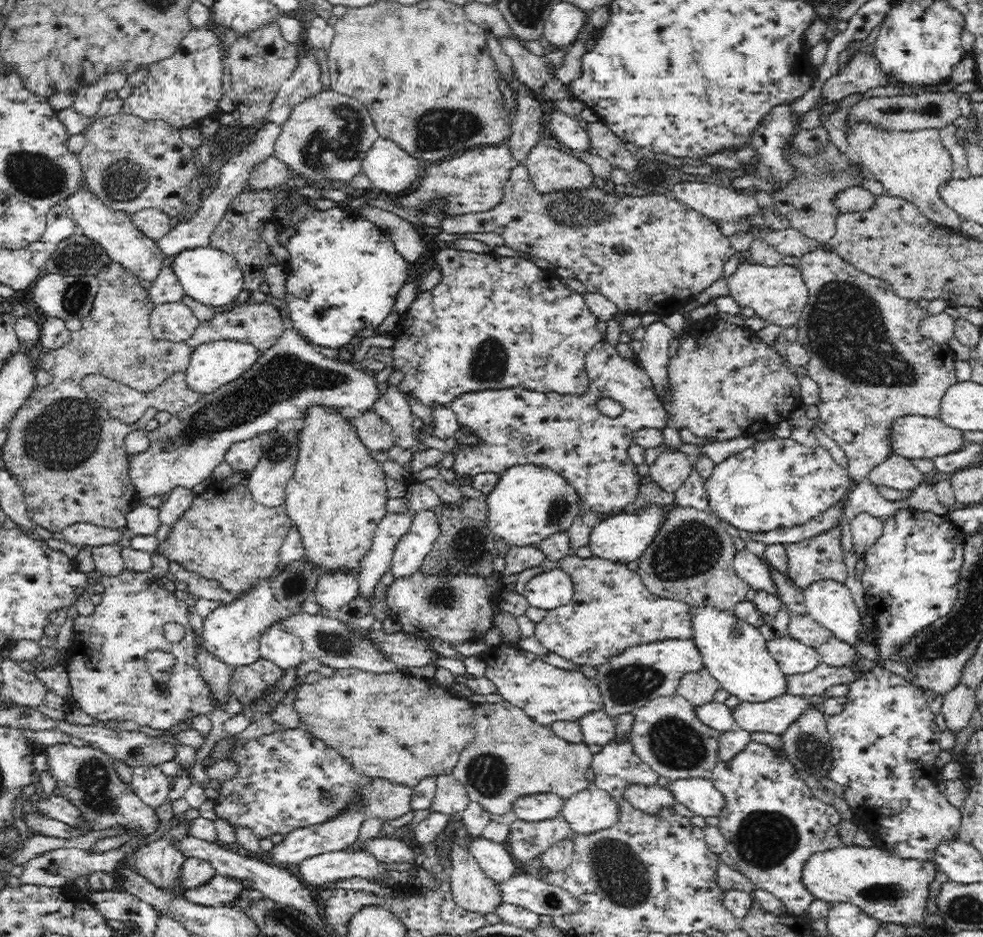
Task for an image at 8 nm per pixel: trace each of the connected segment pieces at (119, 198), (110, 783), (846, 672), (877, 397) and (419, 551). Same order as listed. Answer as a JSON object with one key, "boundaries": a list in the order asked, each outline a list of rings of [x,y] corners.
{"boundaries":[[[[122,110],[111,116],[94,117],[83,133],[87,141],[78,154],[85,173],[83,187],[96,196],[104,207],[128,216],[144,208],[156,208],[173,219],[183,212],[187,185],[198,172],[198,167],[194,162],[192,147],[182,141],[178,129],[168,120],[145,118]]],[[[57,744],[47,748],[47,764],[49,765],[49,775],[57,781],[57,785],[65,798],[73,802],[82,812],[86,820],[91,822],[93,828],[107,828],[108,826],[116,827],[125,825],[127,829],[140,829],[142,833],[148,834],[156,828],[158,824],[155,811],[152,807],[140,801],[140,798],[134,794],[130,785],[123,784],[116,774],[113,767],[113,761],[104,751],[99,748],[93,749],[87,746],[74,746],[74,744]]],[[[819,663],[809,672],[785,675],[785,694],[807,698],[824,695],[834,685],[844,683],[848,686],[861,675],[854,673],[851,667],[834,667]]],[[[820,250],[805,254],[801,258],[801,263],[798,267],[802,279],[804,279],[806,283],[808,296],[802,315],[796,324],[798,331],[797,342],[800,343],[810,355],[808,364],[806,365],[807,375],[819,384],[820,402],[816,405],[816,408],[818,408],[818,417],[815,418],[815,422],[817,426],[832,438],[832,440],[835,440],[842,448],[842,451],[846,453],[846,458],[848,458],[848,465],[845,468],[847,470],[847,482],[850,481],[852,484],[864,483],[868,480],[869,474],[874,470],[874,467],[878,466],[883,460],[886,460],[886,457],[892,454],[887,438],[887,429],[894,418],[906,415],[929,416],[930,418],[938,416],[940,400],[942,400],[946,389],[957,381],[956,375],[954,375],[954,371],[952,370],[954,358],[942,357],[940,345],[926,338],[921,333],[921,322],[928,318],[927,309],[922,308],[918,301],[901,296],[887,280],[864,272],[862,269],[858,268],[857,265],[846,262],[838,253],[832,252],[831,250]]],[[[422,512],[422,516],[412,521],[406,534],[394,546],[390,562],[393,576],[408,576],[420,569],[439,534],[438,521],[432,512]]]]}

